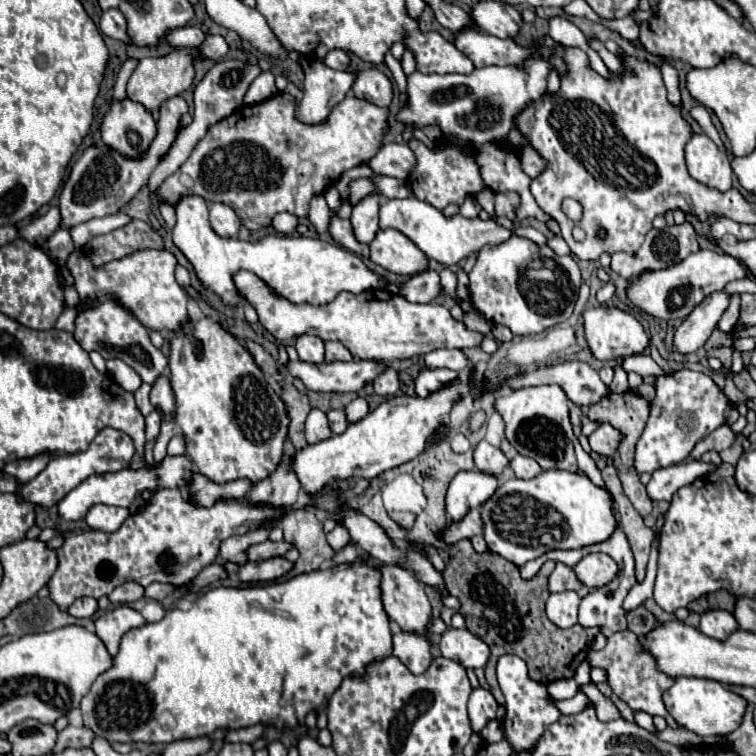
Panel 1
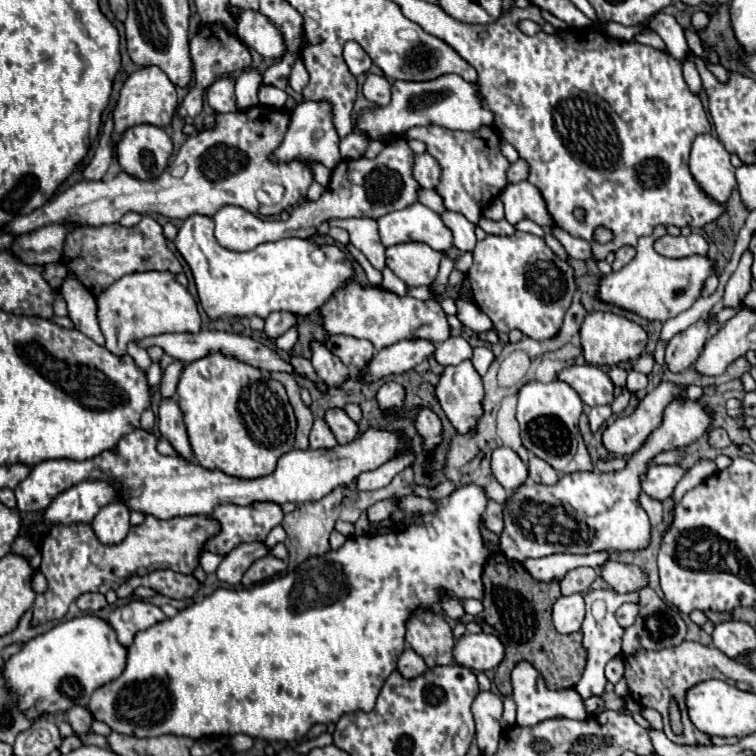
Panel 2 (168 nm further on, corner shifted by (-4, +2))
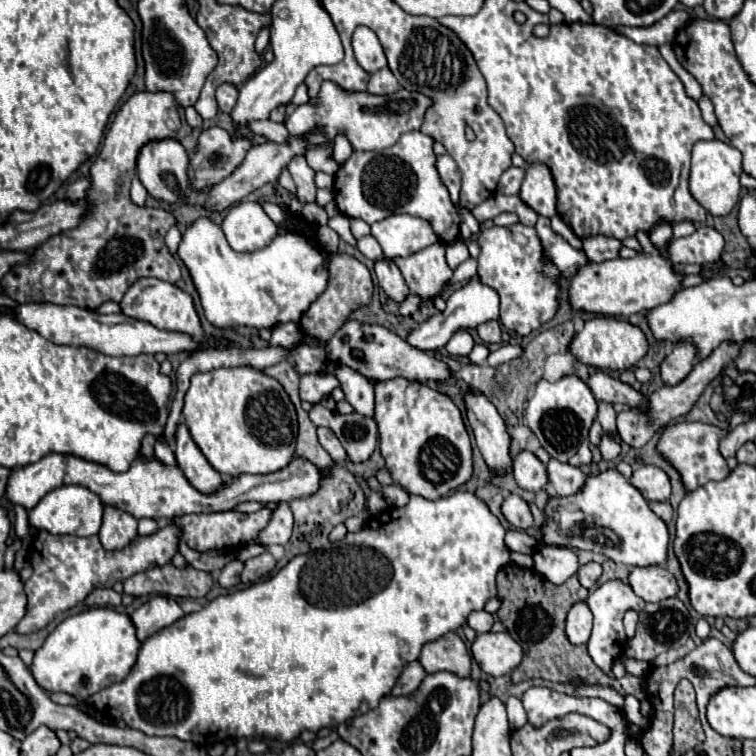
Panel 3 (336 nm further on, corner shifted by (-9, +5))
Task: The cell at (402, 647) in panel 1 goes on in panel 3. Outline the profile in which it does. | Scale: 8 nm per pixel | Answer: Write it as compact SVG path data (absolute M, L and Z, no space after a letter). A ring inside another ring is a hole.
M419 660L409 662L409 664L403 668L403 672L401 672L401 676L399 676L395 688L391 690L391 694L393 694L393 696L399 696L399 694L411 694L411 692L423 682L425 676L427 676L427 674L425 674L425 668L421 666Z

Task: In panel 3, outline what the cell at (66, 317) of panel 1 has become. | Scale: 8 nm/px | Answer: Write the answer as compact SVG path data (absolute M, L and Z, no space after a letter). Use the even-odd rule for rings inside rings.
M139 278L127 292L125 298L119 302L121 312L129 318L137 318L141 322L149 322L157 328L165 328L171 332L187 332L191 334L197 342L203 342L203 328L199 322L199 314L195 310L195 302L193 298L177 288L171 282L159 280L159 278Z

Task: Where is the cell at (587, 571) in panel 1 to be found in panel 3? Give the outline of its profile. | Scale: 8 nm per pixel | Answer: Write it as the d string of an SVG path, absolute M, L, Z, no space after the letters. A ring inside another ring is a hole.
M635 566L629 572L631 590L645 602L661 602L677 594L677 582L663 566Z

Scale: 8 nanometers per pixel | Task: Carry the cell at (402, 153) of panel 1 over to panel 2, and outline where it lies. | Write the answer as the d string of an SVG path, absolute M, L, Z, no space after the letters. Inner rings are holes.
M430 153L416 155L414 177L420 183L420 187L424 187L424 189L436 189L438 179L440 179L440 173L442 173L442 169L440 169L438 161Z

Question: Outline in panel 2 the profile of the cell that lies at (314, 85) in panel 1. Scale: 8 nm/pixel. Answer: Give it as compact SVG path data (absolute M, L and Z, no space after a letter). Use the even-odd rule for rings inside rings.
M304 101L294 107L292 111L292 121L290 127L280 143L280 147L270 155L272 163L290 163L290 161L312 161L312 163L322 163L328 169L334 169L342 157L338 151L340 139L336 137L336 129L332 125L332 115L330 115L330 105L326 101Z

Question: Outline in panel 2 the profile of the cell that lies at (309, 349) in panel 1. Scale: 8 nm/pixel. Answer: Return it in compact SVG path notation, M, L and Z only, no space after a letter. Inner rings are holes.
M314 341L310 345L312 349L312 365L320 377L320 381L324 381L328 387L342 387L346 381L350 381L350 369L332 353L328 353L328 349Z

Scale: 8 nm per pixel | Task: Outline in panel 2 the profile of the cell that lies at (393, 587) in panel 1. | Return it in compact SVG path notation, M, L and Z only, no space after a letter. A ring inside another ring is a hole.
M416 611L406 629L406 643L426 661L430 669L454 663L454 635L440 613Z

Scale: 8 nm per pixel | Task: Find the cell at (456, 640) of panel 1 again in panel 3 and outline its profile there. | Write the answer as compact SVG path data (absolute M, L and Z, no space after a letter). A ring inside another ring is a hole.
M485 632L477 634L471 654L485 674L503 676L521 662L523 650L507 632Z

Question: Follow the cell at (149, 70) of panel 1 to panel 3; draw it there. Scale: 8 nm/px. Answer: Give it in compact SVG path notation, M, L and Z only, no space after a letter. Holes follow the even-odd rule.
M135 92L127 98L127 102L119 108L119 112L115 114L115 120L105 136L103 148L97 156L97 160L91 166L91 190L87 192L89 202L93 204L93 210L85 216L85 220L65 232L63 236L53 236L49 238L45 244L37 246L33 250L31 256L31 264L29 266L15 266L3 280L3 288L5 294L11 296L17 302L51 302L51 304L71 304L71 306L79 306L79 308L87 308L87 310L95 310L97 306L101 306L107 300L119 302L123 298L123 294L127 292L127 288L143 276L155 276L167 282L177 282L181 278L181 268L175 260L175 256L169 252L167 244L165 244L165 234L167 230L175 224L173 214L169 214L167 210L161 208L139 208L129 200L129 186L131 180L135 176L135 160L137 160L137 152L141 146L145 146L147 142L153 140L161 140L161 138L175 138L175 132L181 128L181 118L179 118L179 106L173 98L173 94L169 92ZM51 272L53 274L53 284L45 286L43 284L43 274Z

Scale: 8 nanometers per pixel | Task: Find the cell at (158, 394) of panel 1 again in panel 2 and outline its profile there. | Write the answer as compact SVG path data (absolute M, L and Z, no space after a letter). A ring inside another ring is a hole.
M162 399L158 427L160 427L162 437L166 441L170 441L170 445L176 449L176 453L182 459L186 459L186 461L192 461L194 459L192 447L188 443L186 427L184 427L184 421L182 421L182 413L180 413L180 407L176 405L174 399L168 399L168 401Z

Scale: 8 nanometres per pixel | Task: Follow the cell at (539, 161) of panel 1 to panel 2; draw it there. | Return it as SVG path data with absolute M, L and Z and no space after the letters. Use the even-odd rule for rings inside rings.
M518 159L514 165L510 165L506 177L508 177L508 183L520 183L520 181L524 181L528 177L528 163L522 161L522 159Z

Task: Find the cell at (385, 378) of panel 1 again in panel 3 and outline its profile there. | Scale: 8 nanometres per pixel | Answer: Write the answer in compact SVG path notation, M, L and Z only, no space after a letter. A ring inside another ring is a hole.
M407 378L377 382L373 418L379 426L387 470L409 494L437 500L471 478L471 440L459 408L445 394Z

